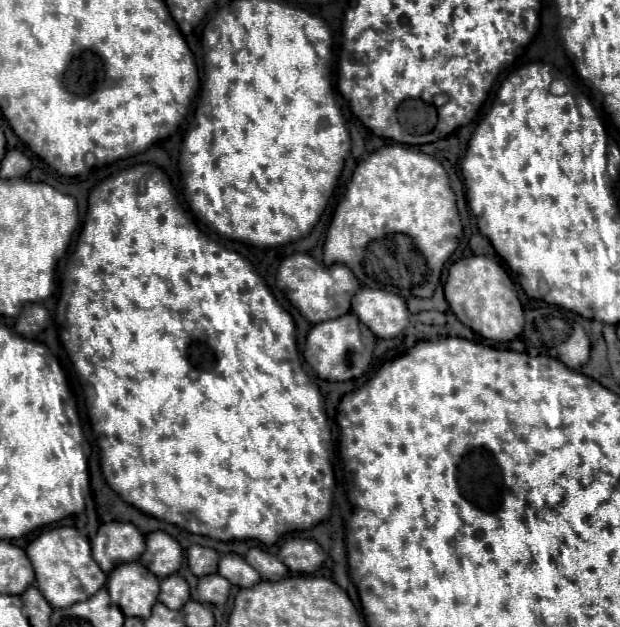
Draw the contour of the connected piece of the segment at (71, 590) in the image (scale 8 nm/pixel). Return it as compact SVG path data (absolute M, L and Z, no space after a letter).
M57 527L39 535L33 543L29 543L27 555L35 569L37 589L41 591L41 595L45 595L45 599L49 599L49 605L55 609L85 601L107 583L107 575L91 557L89 539L85 539L75 527Z

